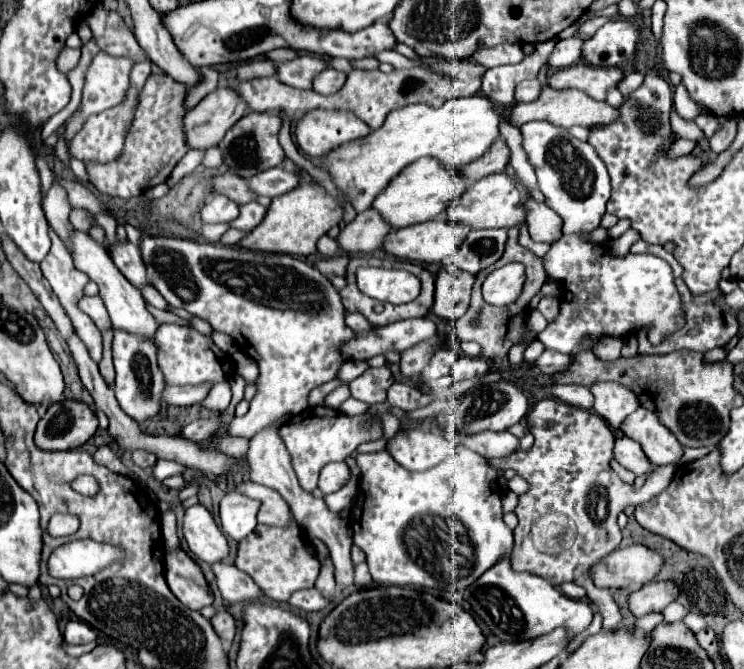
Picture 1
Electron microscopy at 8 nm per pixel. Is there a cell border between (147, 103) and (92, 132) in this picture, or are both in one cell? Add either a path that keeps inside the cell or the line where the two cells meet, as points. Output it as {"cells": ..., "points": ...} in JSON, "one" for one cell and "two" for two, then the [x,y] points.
{"cells":"two","points":[[85,163],[110,163],[117,161],[121,156],[125,137],[132,123],[138,94],[144,87],[146,80],[151,76],[151,73],[155,71]]}

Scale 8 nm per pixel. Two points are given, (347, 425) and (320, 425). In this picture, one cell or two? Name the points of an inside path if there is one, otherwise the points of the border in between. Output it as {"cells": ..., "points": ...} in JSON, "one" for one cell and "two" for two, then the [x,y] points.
{"cells":"one","points":[[327,434],[321,424]]}

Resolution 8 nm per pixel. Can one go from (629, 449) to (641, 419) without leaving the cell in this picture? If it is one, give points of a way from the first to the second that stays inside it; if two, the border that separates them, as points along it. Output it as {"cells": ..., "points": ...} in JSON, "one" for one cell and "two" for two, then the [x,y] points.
{"cells":"two","points":[[620,432],[639,442],[644,454],[646,454],[648,460],[655,467]]}

